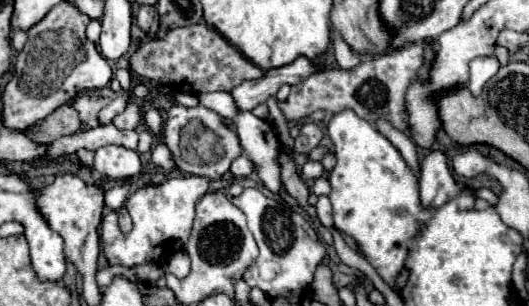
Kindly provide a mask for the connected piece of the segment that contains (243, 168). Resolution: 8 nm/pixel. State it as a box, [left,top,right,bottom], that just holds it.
[231,155,253,177]

